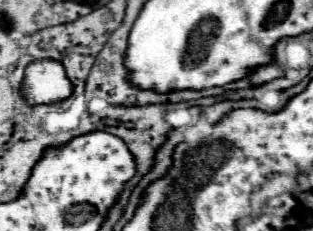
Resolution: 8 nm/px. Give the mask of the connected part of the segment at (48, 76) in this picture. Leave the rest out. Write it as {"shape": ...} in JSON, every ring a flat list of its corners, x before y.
{"shape":[[34,61,26,69,22,93,30,105,62,101,72,93,72,85,58,61]]}

